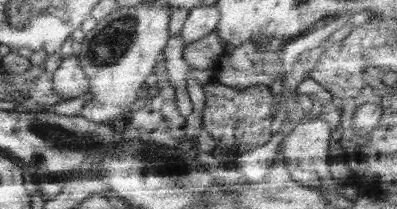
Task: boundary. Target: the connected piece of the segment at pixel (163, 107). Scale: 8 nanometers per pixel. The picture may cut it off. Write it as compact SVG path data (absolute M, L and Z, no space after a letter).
M163 59L158 60L157 65L153 68L153 72L157 75L157 85L160 91L144 107L129 114L130 120L122 137L123 139L140 139L147 143L173 147L173 145L179 143L179 141L174 141L173 139L186 138L183 130L185 127L185 117L179 115L177 111L175 91L169 85L169 81L167 81L169 75Z

